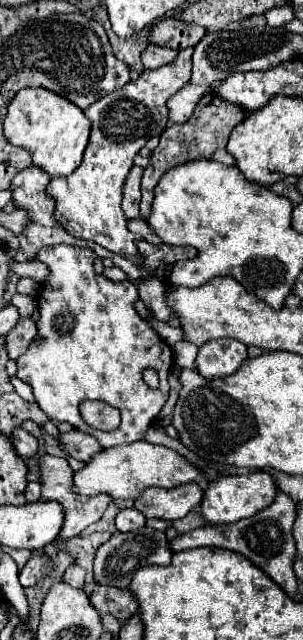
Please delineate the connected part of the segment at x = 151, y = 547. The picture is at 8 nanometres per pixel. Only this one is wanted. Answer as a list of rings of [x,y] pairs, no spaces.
[[[144,526],[144,530],[136,530],[130,534],[122,534],[116,532],[106,544],[102,544],[96,552],[94,558],[94,580],[102,586],[116,586],[116,588],[128,588],[132,574],[142,568],[142,566],[166,566],[170,564],[172,552],[168,548],[168,540],[164,536],[164,532],[152,530],[148,526]]]

